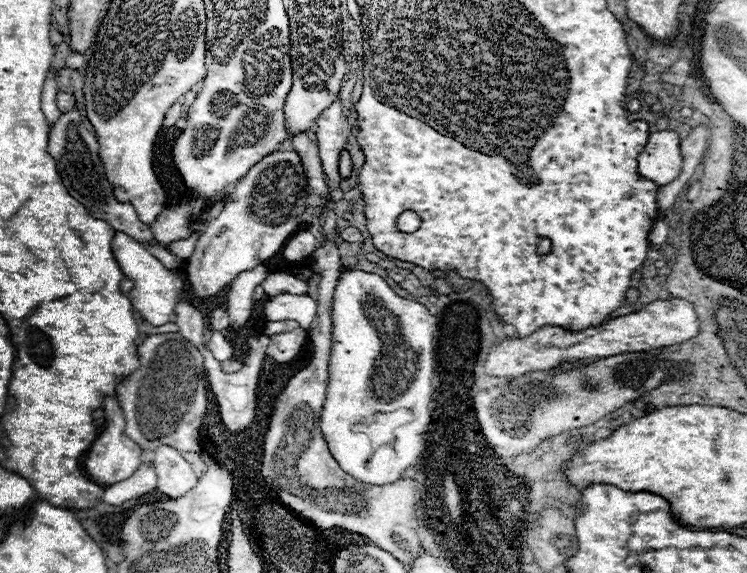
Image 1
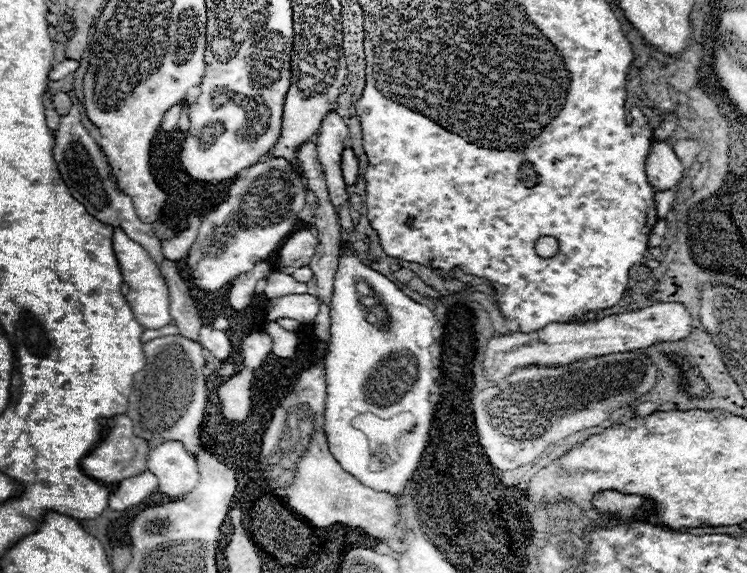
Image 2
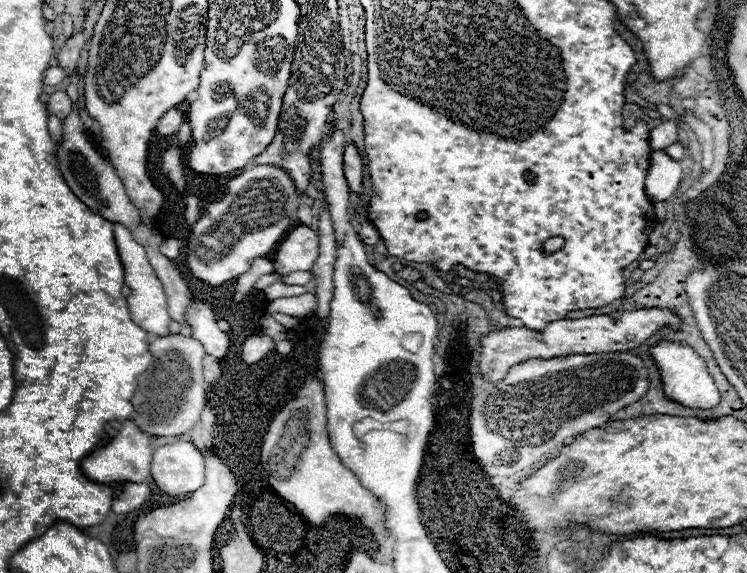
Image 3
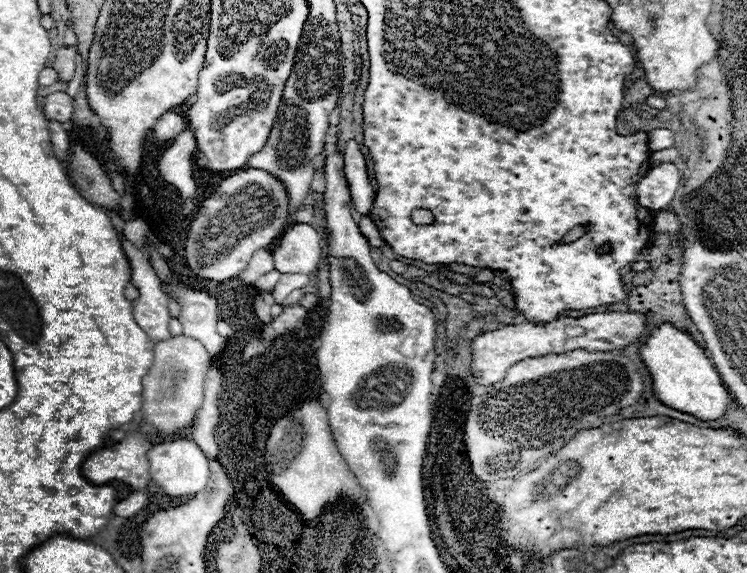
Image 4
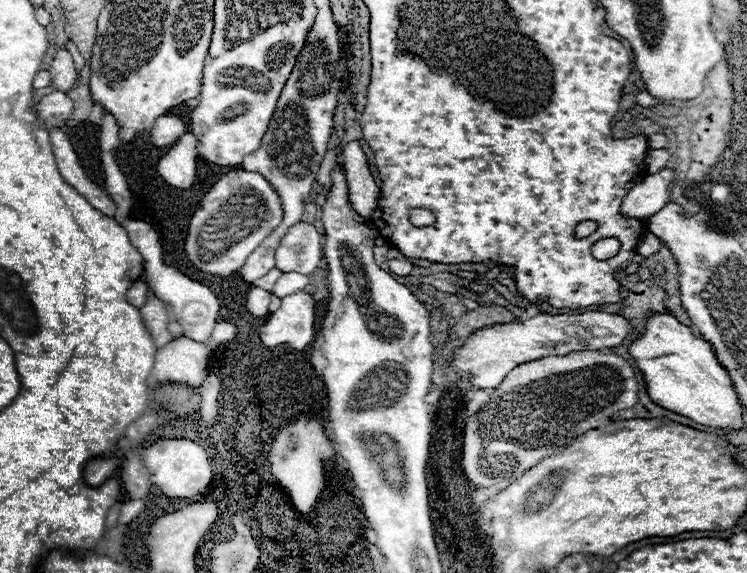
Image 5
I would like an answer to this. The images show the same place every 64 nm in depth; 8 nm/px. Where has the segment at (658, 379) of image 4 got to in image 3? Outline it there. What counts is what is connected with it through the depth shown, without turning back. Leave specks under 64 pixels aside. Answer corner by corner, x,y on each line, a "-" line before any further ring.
660,340
658,344
648,348
648,356
658,366
660,376
662,376
664,394
672,402
678,402
678,404
682,404
686,408
700,408
700,410
710,410
710,408
718,406
720,392
718,392
718,388
714,384
714,378
710,376
706,362
694,352
692,346
686,346
682,342

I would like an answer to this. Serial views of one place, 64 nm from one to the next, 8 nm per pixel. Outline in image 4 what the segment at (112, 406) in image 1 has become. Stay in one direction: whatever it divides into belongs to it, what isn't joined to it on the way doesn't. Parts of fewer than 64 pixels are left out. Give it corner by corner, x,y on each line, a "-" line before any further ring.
144,434
126,436
124,442
86,458
82,464
82,474
88,482
94,484
122,480
132,490
146,490
150,484
146,452
150,448
152,444
144,438

